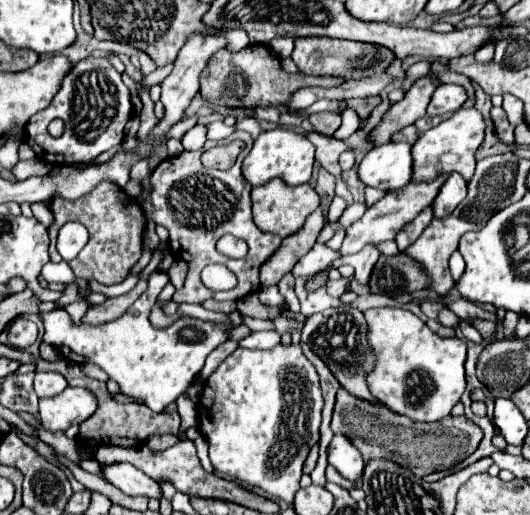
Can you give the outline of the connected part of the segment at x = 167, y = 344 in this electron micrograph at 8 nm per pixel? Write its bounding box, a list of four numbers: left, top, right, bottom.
[44,271,242,413]

